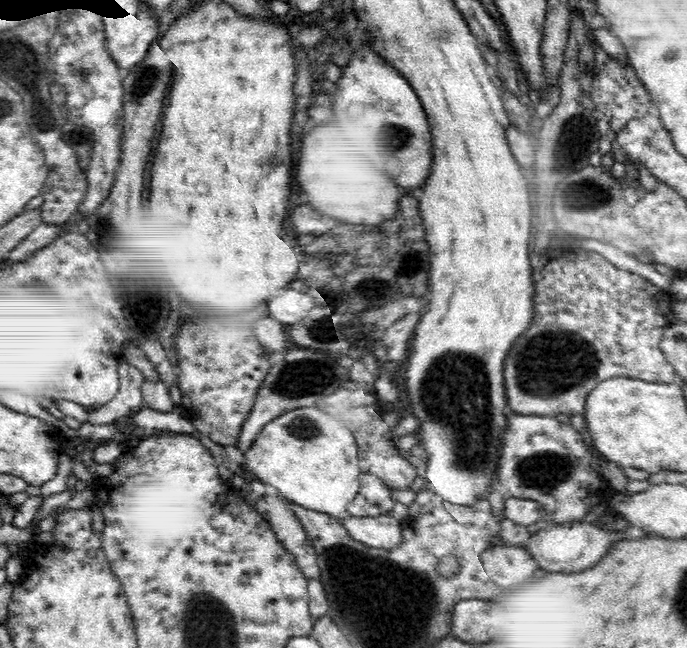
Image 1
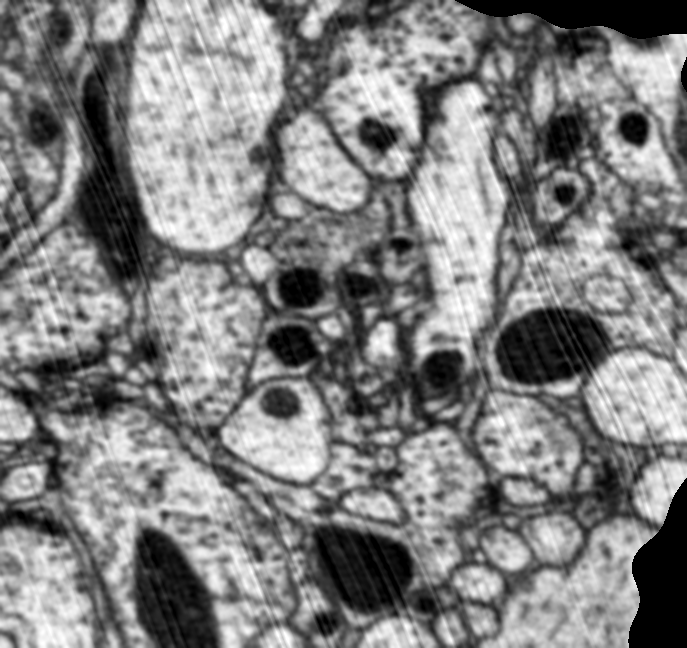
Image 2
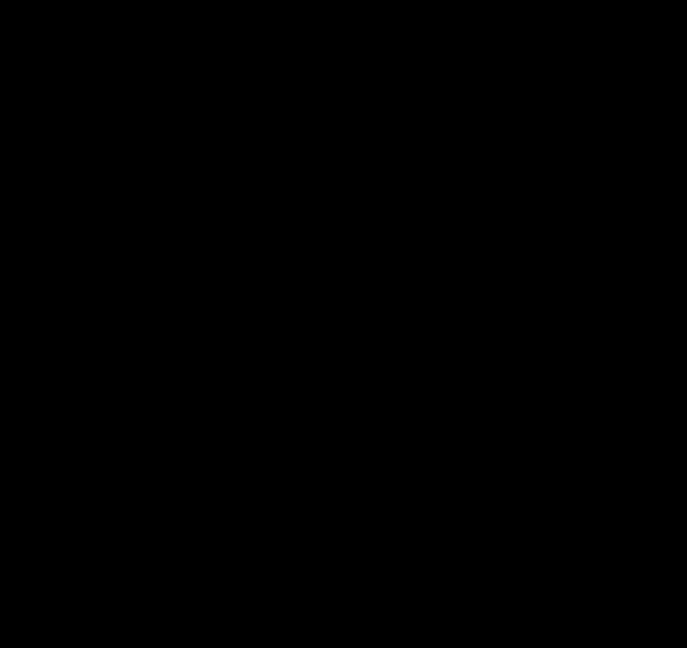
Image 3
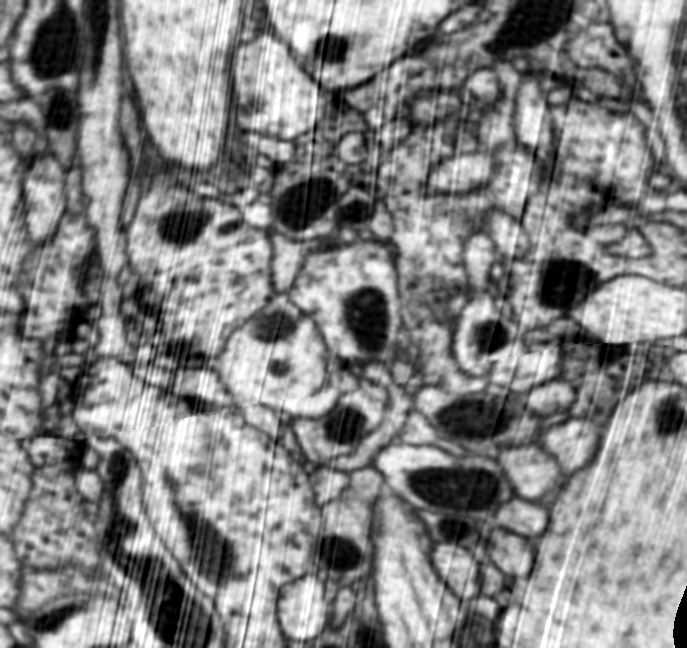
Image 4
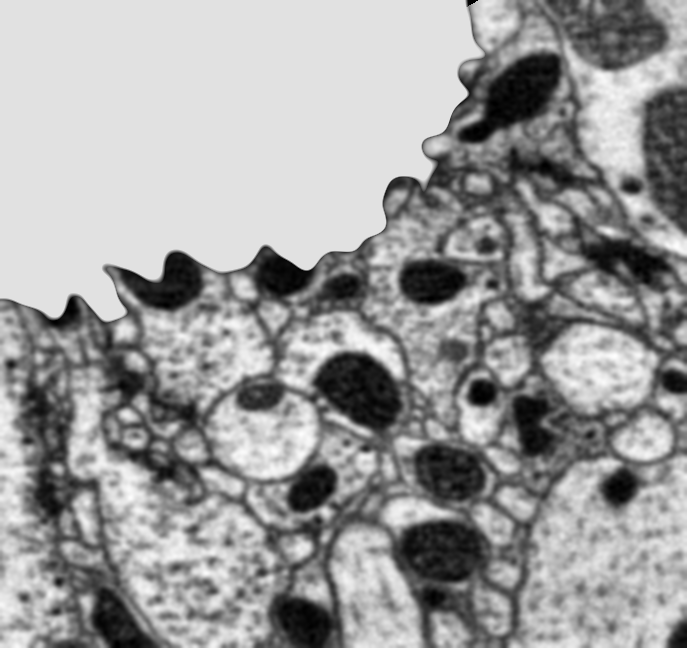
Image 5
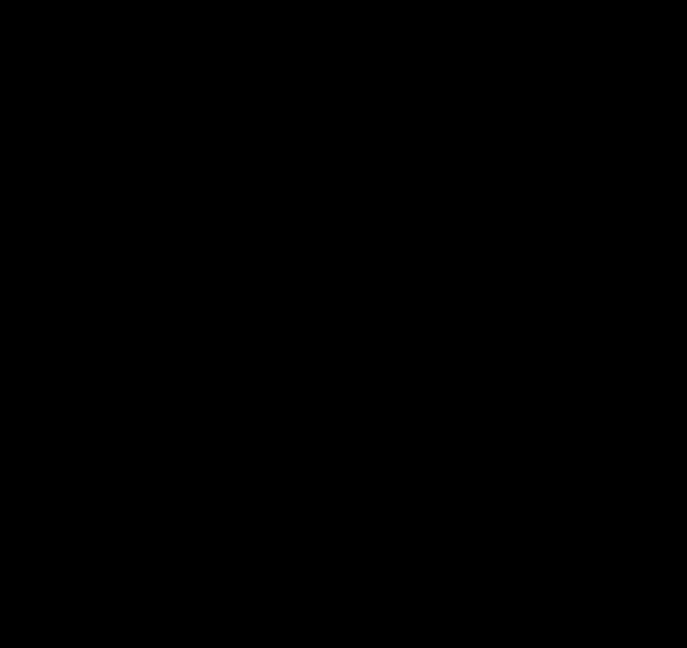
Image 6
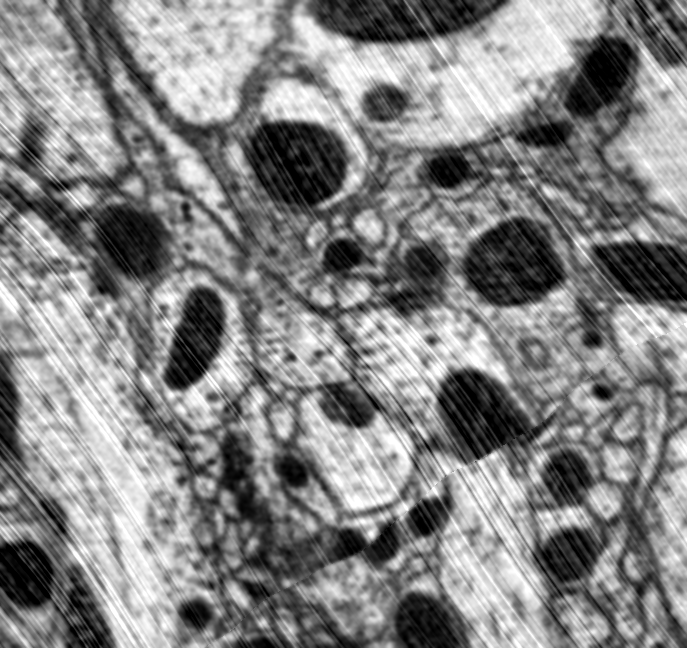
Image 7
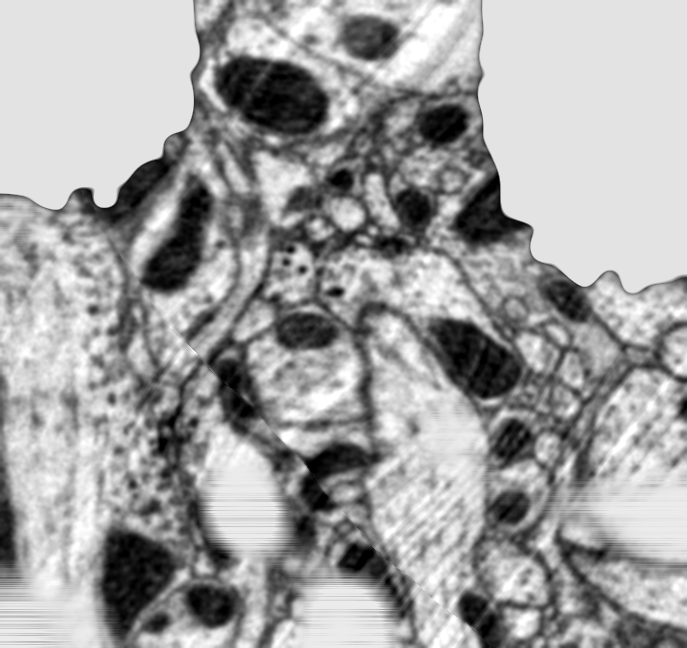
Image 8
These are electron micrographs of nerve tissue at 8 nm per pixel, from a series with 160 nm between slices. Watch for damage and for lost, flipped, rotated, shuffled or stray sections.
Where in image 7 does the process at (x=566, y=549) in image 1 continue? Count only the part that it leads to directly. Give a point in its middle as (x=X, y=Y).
(x=619, y=464)

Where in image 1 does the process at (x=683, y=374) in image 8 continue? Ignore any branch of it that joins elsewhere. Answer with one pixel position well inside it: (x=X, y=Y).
(x=670, y=510)

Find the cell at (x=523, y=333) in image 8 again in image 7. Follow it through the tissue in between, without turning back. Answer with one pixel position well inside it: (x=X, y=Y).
(x=596, y=398)

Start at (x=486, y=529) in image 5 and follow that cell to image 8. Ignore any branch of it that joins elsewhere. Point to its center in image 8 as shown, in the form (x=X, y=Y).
(x=548, y=447)

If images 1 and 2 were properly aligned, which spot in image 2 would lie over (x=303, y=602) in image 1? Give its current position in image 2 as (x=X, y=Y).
(x=277, y=579)

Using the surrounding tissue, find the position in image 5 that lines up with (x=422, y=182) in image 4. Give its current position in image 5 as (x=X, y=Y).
(x=410, y=259)

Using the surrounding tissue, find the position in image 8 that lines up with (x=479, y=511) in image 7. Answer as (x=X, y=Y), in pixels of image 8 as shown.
(x=432, y=451)

